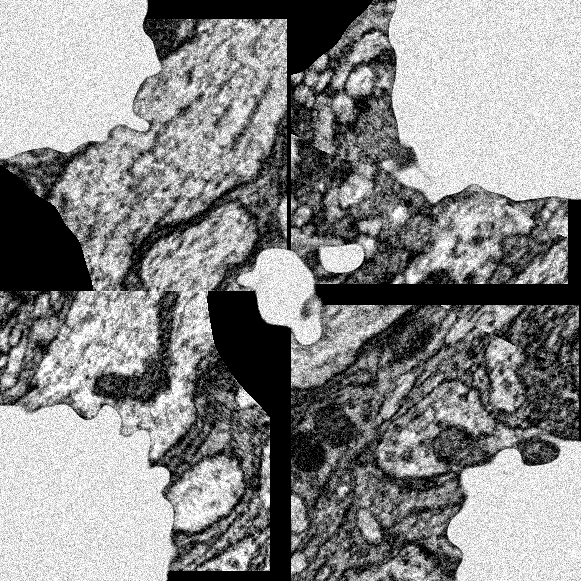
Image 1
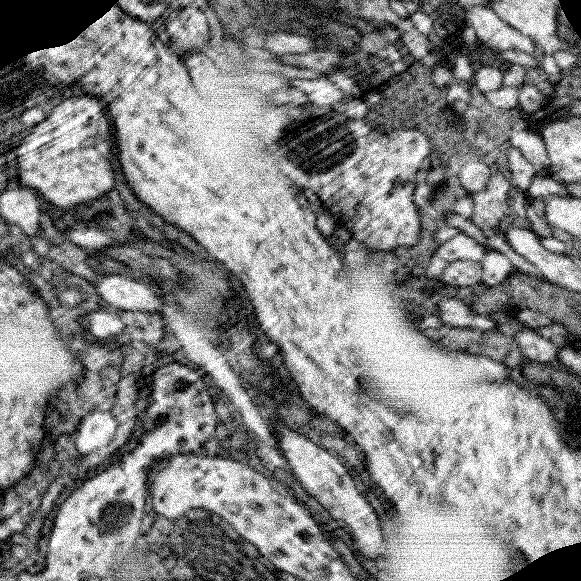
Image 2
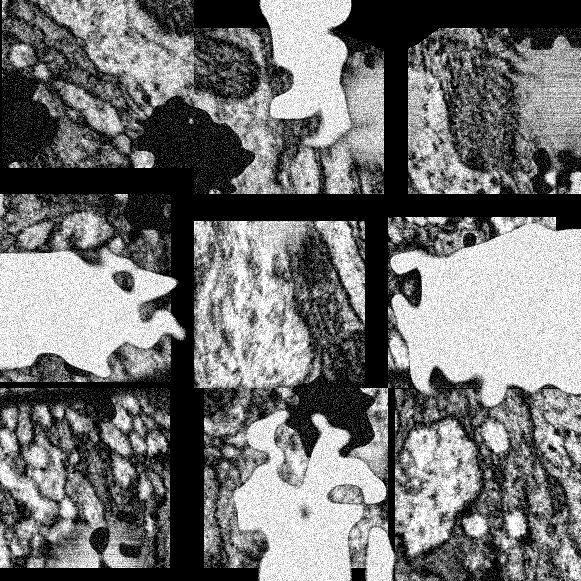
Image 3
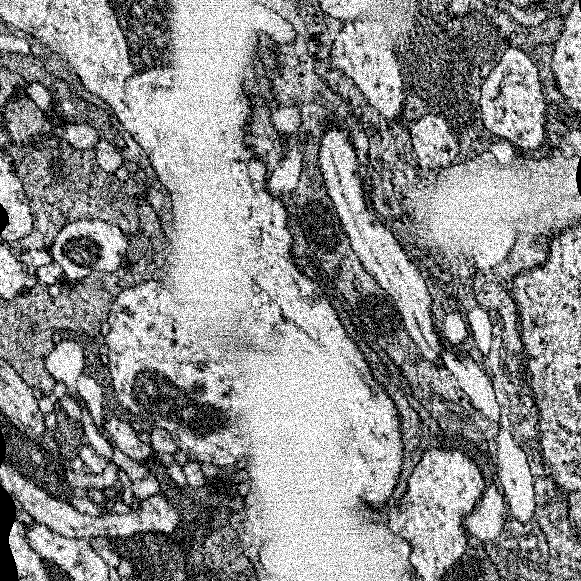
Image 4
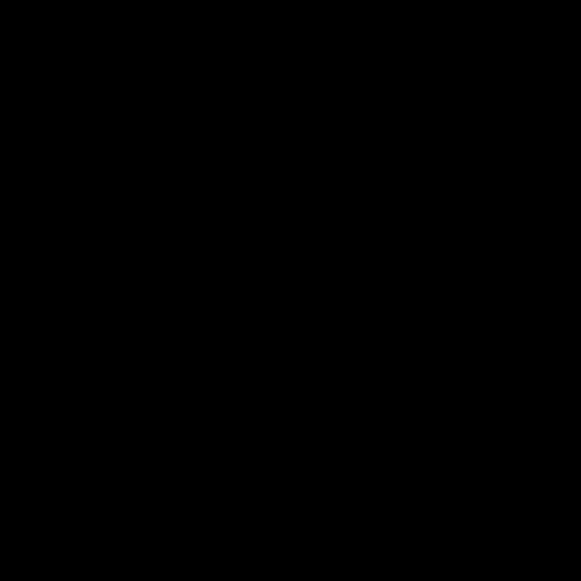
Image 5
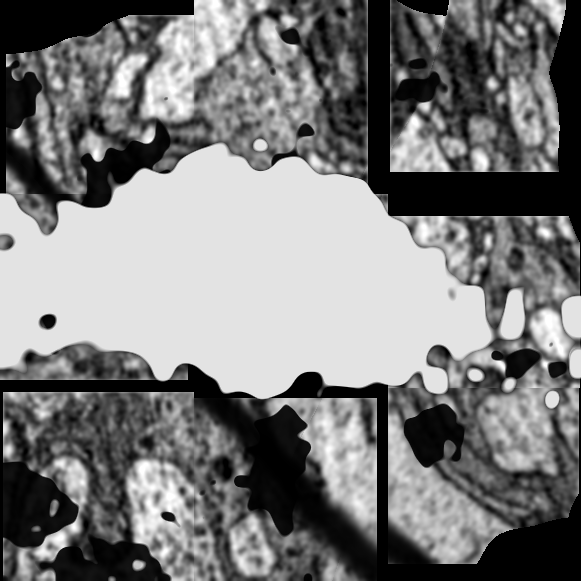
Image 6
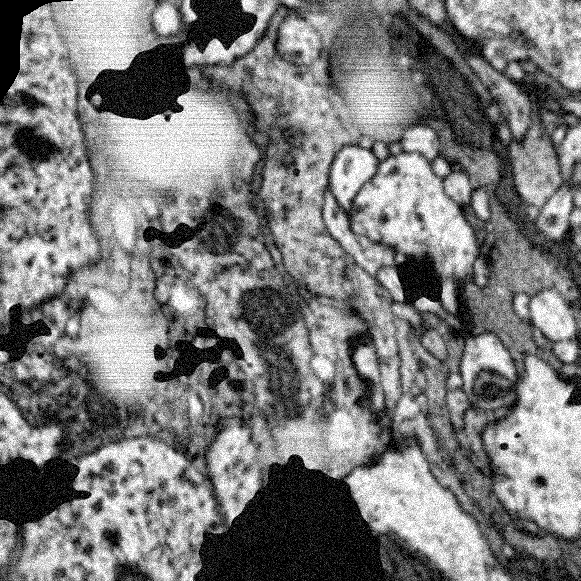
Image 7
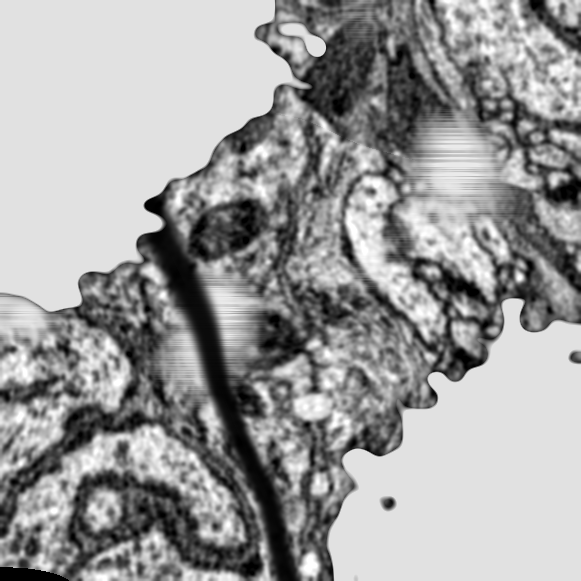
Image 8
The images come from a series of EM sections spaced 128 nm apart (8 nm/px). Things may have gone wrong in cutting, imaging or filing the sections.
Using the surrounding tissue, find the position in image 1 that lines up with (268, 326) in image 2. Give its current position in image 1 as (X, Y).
(327, 355)

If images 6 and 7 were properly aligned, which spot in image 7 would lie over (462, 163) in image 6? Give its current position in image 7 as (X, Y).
(458, 195)

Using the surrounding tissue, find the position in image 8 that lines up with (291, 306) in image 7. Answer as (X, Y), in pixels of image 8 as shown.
(271, 343)

